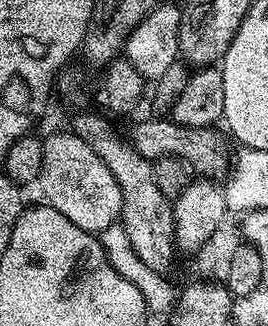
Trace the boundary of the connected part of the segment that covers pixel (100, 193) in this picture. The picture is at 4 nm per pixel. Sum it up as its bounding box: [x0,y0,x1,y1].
[40,131,122,235]

